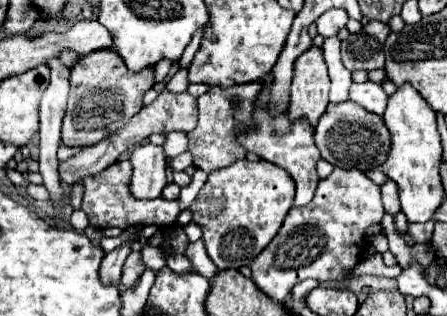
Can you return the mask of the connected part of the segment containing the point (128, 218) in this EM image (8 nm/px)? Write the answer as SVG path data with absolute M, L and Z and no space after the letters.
M128 160L116 162L110 168L94 174L94 176L86 176L84 178L84 200L82 200L82 210L88 214L90 226L94 228L108 228L108 226L118 226L122 230L134 226L134 224L160 224L160 226L172 226L176 222L176 216L180 214L178 210L178 200L168 202L162 198L156 200L136 200L132 198L132 194L128 192L128 184L130 184L130 176L132 176L132 166Z

